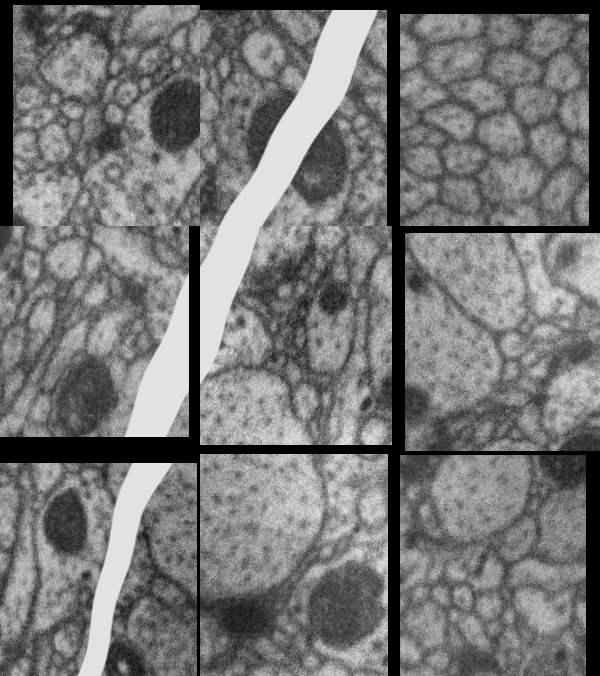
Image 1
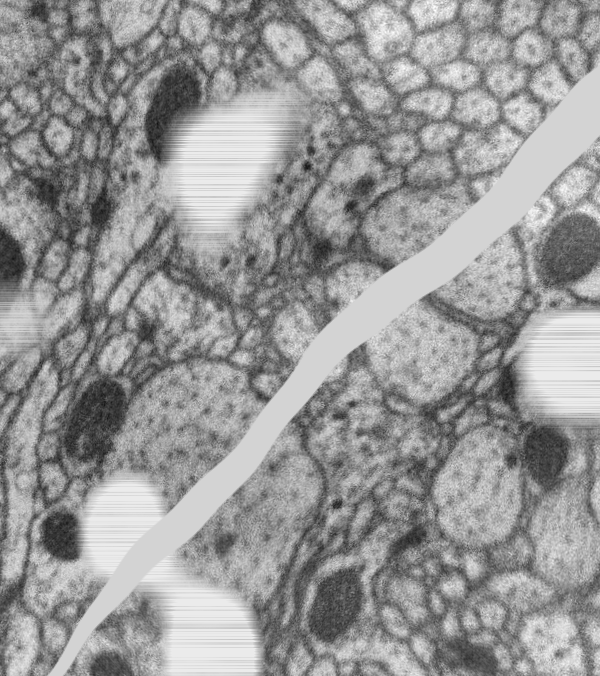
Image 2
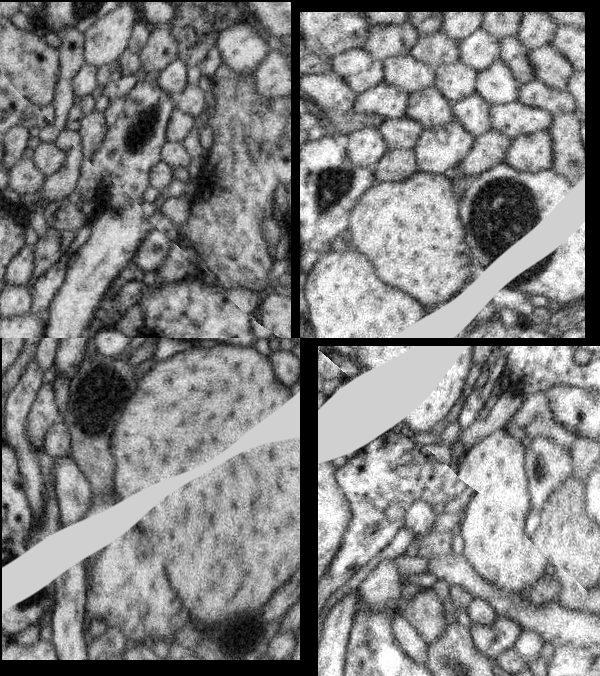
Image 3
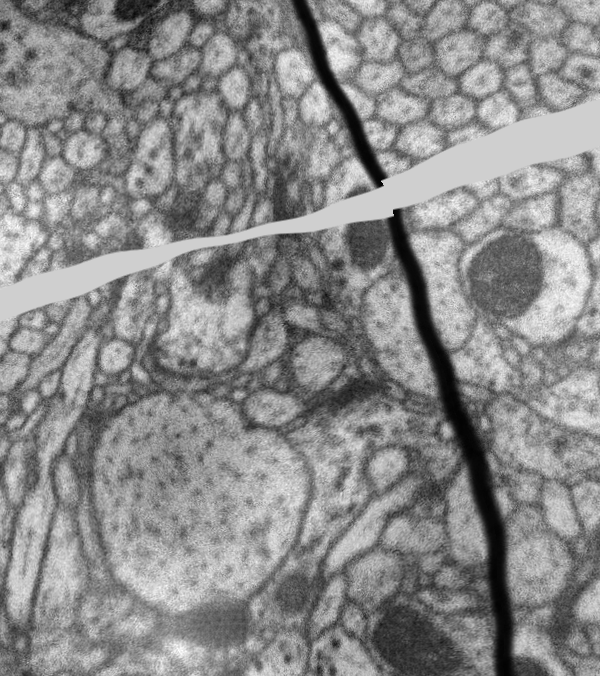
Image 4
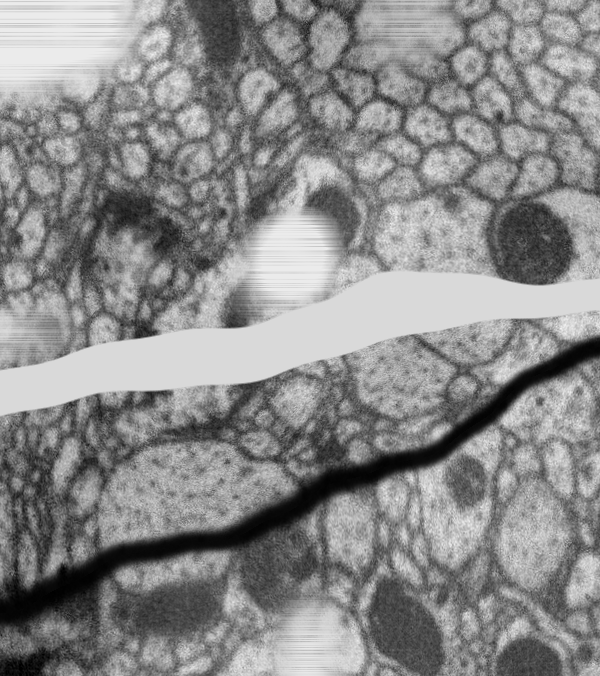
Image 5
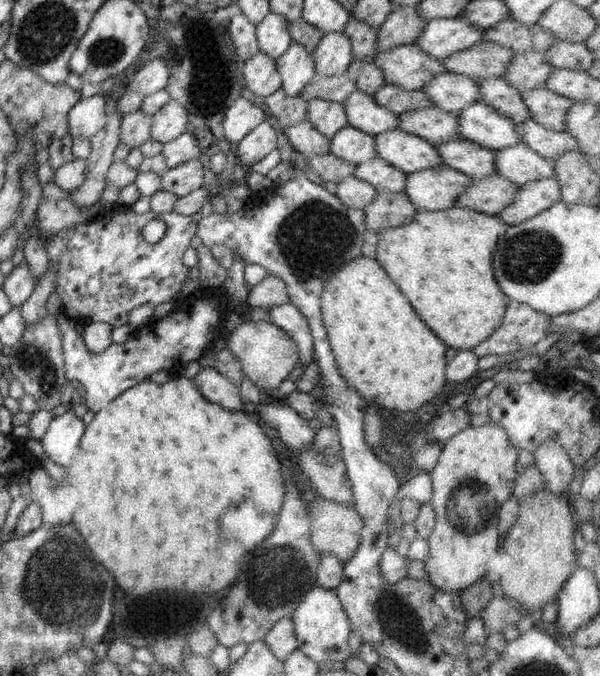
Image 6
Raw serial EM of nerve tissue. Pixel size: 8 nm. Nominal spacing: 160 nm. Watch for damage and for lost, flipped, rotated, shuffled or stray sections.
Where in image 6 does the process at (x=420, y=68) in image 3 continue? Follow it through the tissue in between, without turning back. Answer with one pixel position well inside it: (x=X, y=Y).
(x=363, y=112)

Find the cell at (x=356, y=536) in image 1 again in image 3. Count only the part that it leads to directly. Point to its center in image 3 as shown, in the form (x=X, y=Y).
(x=385, y=480)

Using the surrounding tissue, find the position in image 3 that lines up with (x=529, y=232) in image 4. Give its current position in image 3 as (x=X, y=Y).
(x=513, y=178)

